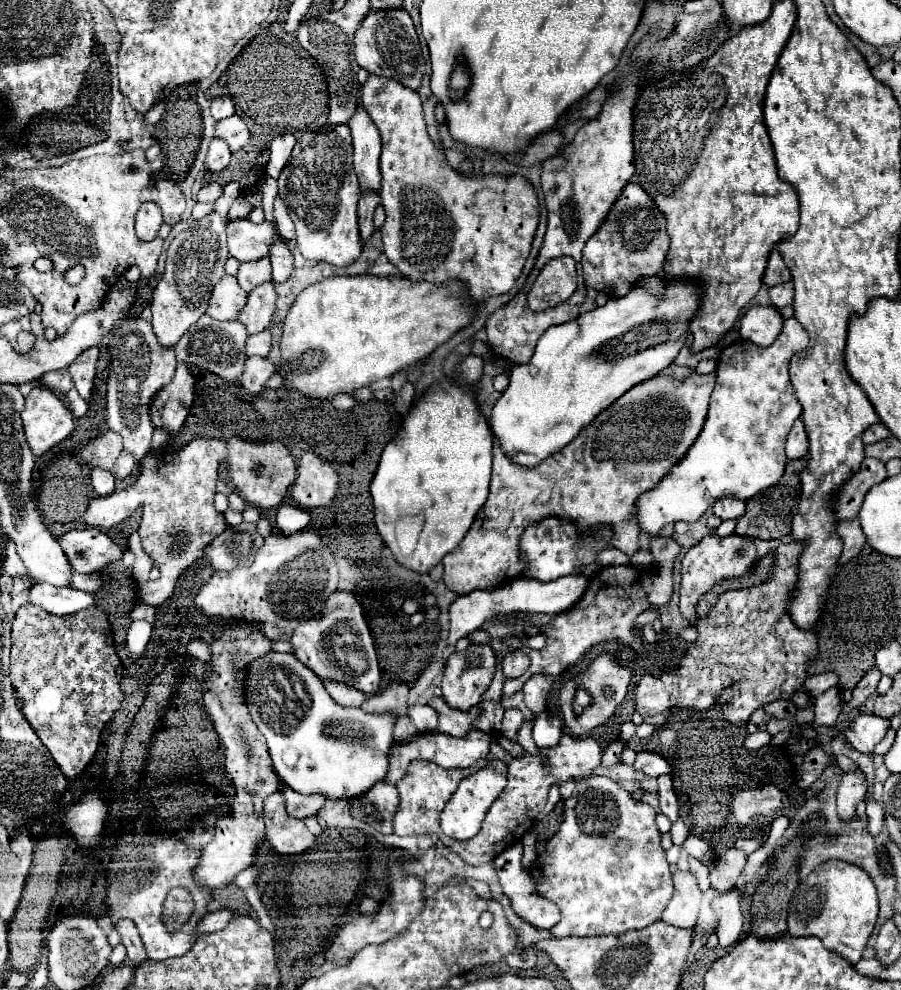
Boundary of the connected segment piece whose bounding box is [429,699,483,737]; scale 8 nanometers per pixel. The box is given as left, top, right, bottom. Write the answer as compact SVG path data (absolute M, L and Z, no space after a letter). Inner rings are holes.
M433 699L429 705L439 713L437 731L447 733L451 737L467 737L475 729L475 721L483 715L483 709L479 705L475 705L469 711L453 709L443 699Z

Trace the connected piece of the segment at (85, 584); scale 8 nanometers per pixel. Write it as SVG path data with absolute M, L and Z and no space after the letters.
M73 573L71 587L83 589L83 591L101 591L103 589L103 579L99 577L99 573L89 573L89 575Z

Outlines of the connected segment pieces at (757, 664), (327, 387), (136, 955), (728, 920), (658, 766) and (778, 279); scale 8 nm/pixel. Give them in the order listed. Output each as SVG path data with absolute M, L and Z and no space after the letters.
M791 541L787 545L781 545L775 549L775 567L773 575L767 583L753 587L753 589L741 589L741 591L725 591L717 605L711 609L711 613L705 619L699 619L697 631L699 639L689 647L687 657L679 663L679 669L675 675L663 675L655 679L653 675L643 675L637 689L635 689L635 705L637 711L647 717L661 713L661 709L671 707L683 707L683 709L709 709L711 705L721 705L723 717L730 723L745 723L749 721L751 713L757 707L763 707L777 699L791 699L791 695L803 685L805 681L805 665L815 659L819 653L817 645L817 633L815 629L801 629L793 623L789 615L789 601L799 581L799 557L803 551L801 541Z
M353 275L353 277L331 277L331 279L323 279L317 281L309 287L305 287L297 297L293 307L289 309L285 321L283 321L283 333L281 333L281 361L277 363L277 375L281 375L285 379L285 385L289 385L291 389L297 389L299 393L303 393L309 399L325 399L331 401L337 393L353 393L361 387L367 387L383 377L391 377L393 373L405 369L407 365L425 359L431 351L435 351L435 347L439 347L441 343L445 343L453 333L457 333L461 327L465 327L475 315L475 303L469 301L467 291L463 291L463 287L459 287L459 283L455 283L455 287L433 287L431 283L415 283L407 277L375 277L375 275Z
M119 919L117 925L115 925L115 929L117 929L119 935L121 935L121 943L123 943L125 949L127 949L127 955L129 955L131 963L135 963L135 965L143 963L143 961L147 959L147 955L145 955L145 951L143 951L141 935L139 935L135 923L133 923L131 919Z
M727 891L711 901L711 909L717 915L717 937L721 947L733 945L741 937L743 915L739 907L739 893Z
M641 751L637 755L633 767L635 767L635 771L641 771L641 773L645 773L649 777L659 777L659 775L665 775L665 773L671 771L669 763L661 755L649 753L649 751Z
M777 249L771 251L769 255L769 263L763 275L763 285L765 287L773 287L773 285L781 285L781 283L789 283L791 281L791 273L781 257L781 253Z

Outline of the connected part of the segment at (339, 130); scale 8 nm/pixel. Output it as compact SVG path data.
M325 125L319 131L303 133L277 179L277 187L295 223L297 247L305 259L343 267L361 255L363 241L357 227L357 201L361 191L353 171L353 147L347 125Z

